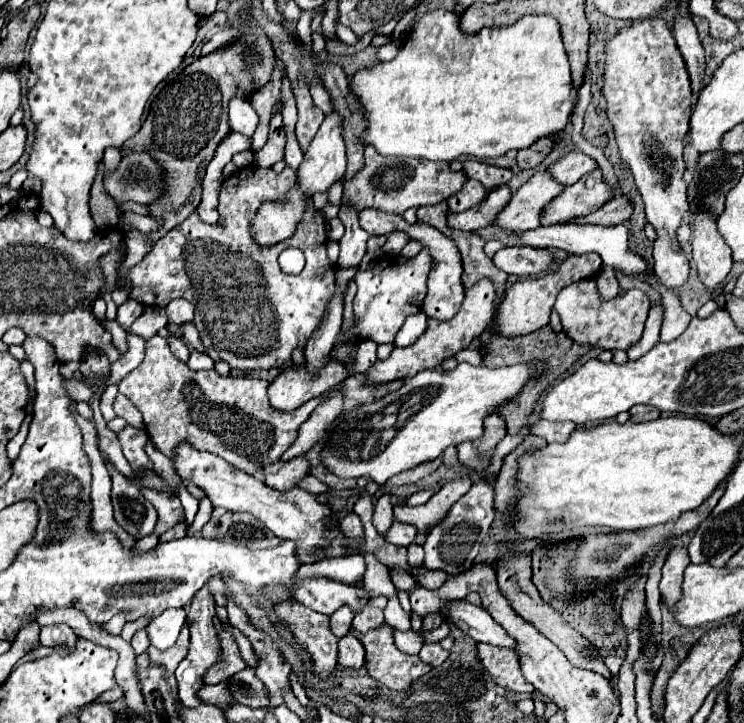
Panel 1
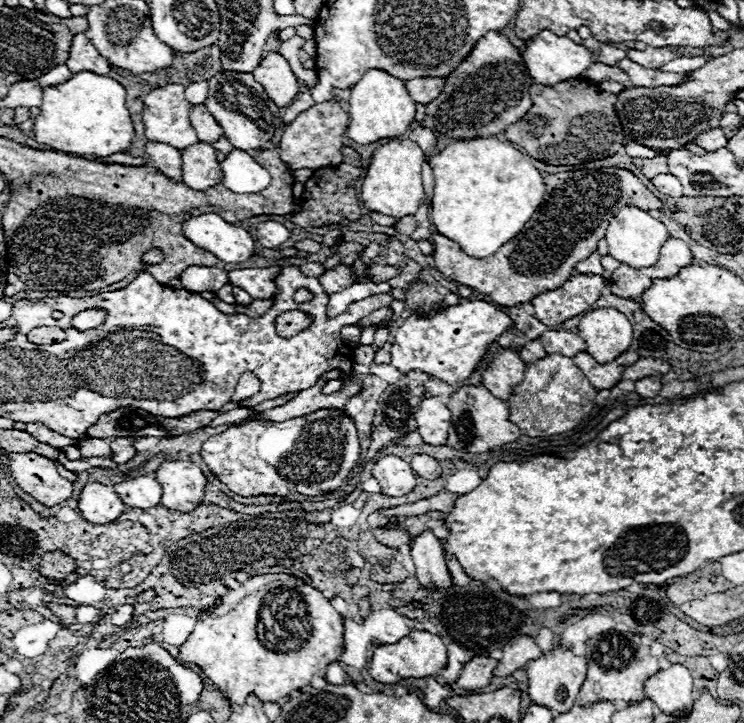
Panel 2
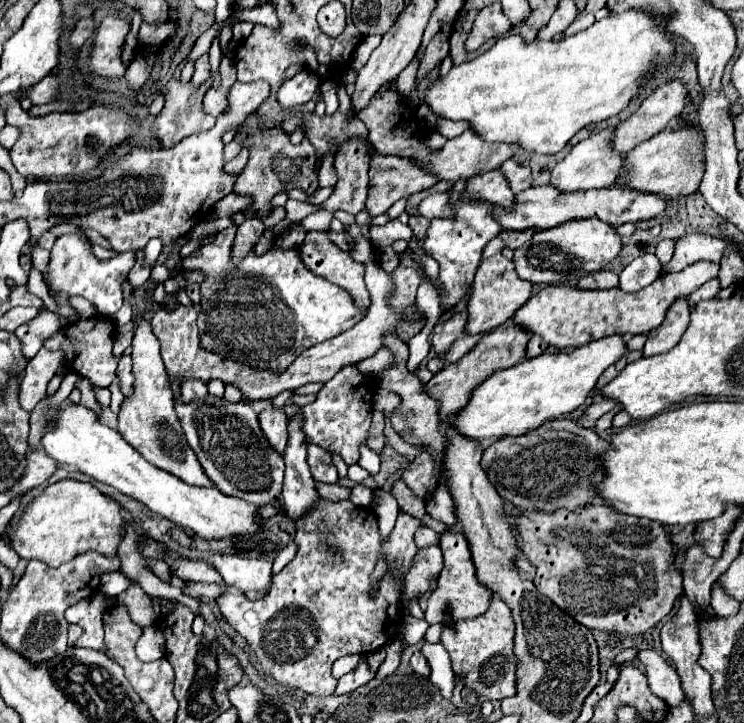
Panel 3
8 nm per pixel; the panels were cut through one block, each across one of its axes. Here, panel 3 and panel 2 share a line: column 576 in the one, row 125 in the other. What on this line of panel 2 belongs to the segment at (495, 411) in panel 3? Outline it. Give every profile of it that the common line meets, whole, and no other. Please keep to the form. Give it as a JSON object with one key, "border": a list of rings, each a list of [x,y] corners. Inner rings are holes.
{"border":[[[376,68],[368,70],[350,92],[352,92],[348,100],[350,124],[346,136],[358,144],[368,144],[380,138],[398,138],[408,130],[408,126],[414,120],[416,102],[410,98],[408,90],[404,88],[404,80],[394,78],[384,70]]]}

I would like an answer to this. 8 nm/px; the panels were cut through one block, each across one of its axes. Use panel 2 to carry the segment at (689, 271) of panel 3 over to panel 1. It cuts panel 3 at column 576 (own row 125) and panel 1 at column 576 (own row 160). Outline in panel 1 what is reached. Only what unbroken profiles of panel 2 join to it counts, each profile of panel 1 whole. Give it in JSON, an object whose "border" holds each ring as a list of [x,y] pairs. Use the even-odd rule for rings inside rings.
{"border":[[[580,280],[576,284],[566,286],[558,294],[556,310],[560,314],[566,334],[578,344],[590,344],[604,350],[628,350],[642,338],[650,302],[648,296],[636,288],[616,296],[610,302],[602,302],[596,288],[596,280]]]}

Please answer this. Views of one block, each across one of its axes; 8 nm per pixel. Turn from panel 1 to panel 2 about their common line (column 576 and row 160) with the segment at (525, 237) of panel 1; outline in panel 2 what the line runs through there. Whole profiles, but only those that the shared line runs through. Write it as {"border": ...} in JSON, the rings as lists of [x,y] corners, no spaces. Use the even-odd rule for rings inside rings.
{"border":[[[232,150],[222,162],[222,184],[236,194],[260,192],[270,184],[270,174],[250,154]]]}

